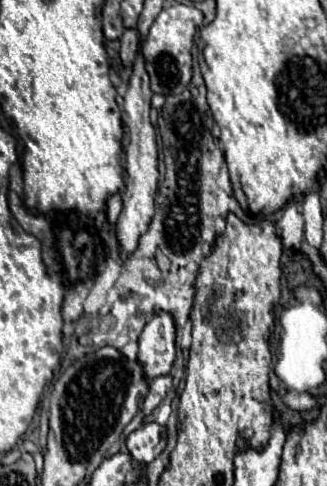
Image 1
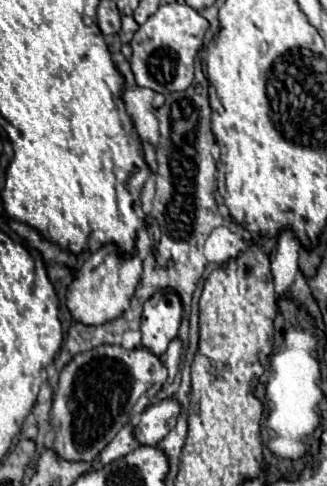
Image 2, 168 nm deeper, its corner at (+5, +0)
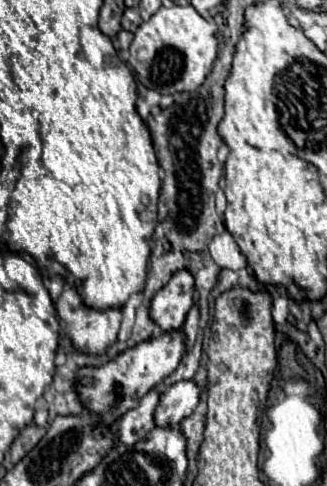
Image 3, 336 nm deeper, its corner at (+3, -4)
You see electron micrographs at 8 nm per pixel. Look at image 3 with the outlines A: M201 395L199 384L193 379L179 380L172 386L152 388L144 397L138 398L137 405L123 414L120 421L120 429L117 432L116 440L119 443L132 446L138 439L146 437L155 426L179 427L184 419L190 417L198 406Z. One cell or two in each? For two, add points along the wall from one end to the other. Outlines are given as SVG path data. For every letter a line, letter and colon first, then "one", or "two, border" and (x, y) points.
A: two, border (162, 388), (160, 400), (154, 412), (154, 422), (156, 424)

